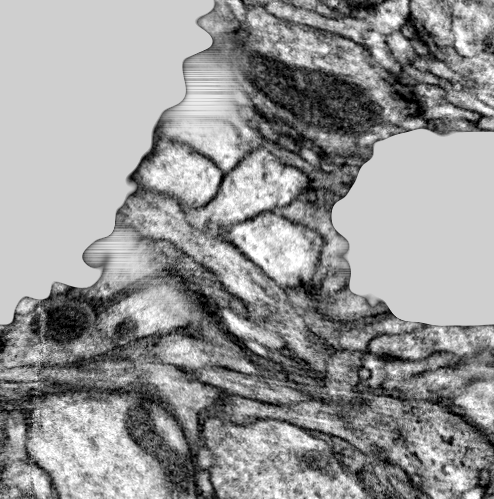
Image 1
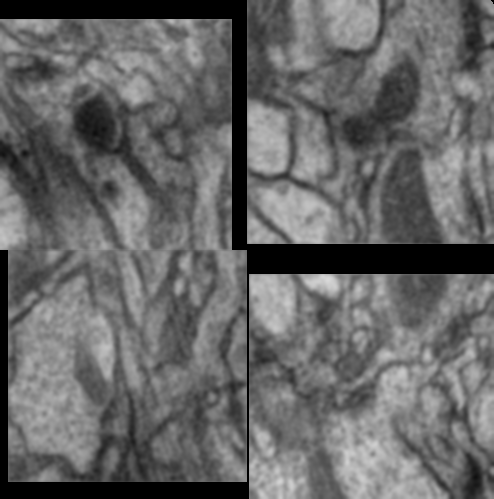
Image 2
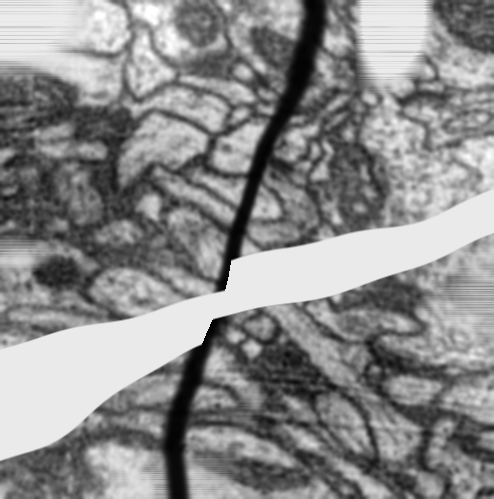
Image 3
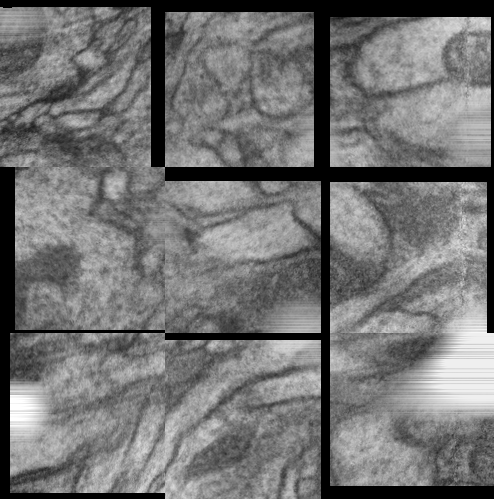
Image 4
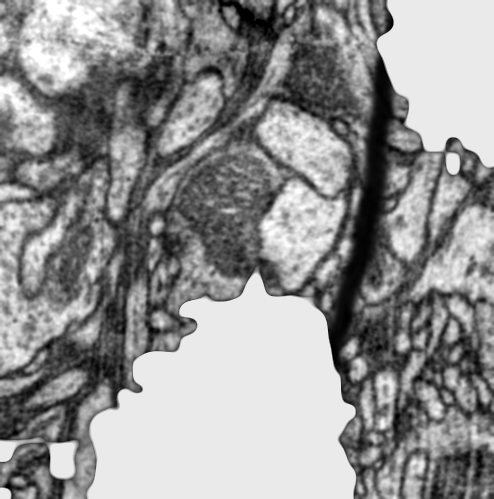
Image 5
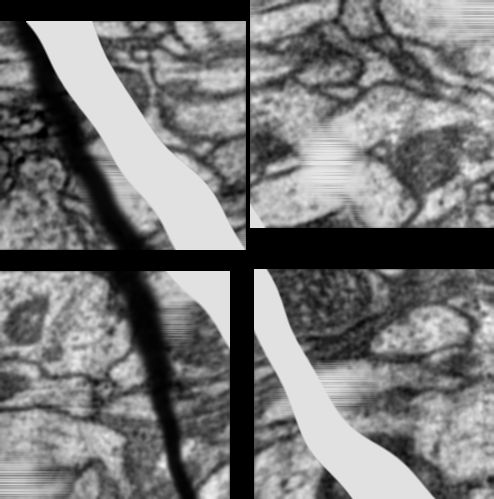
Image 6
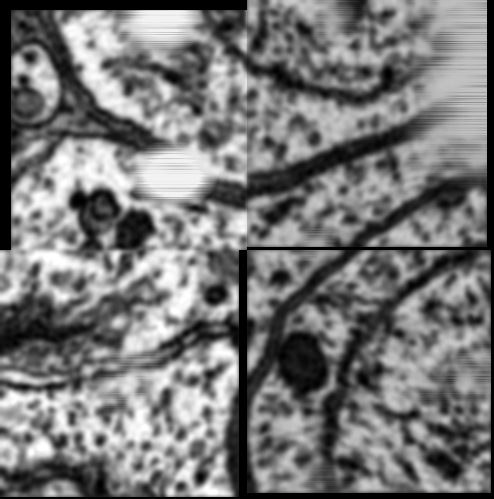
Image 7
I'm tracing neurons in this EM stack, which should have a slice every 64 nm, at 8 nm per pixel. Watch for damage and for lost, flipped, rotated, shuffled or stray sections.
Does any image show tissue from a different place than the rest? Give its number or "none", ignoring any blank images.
7

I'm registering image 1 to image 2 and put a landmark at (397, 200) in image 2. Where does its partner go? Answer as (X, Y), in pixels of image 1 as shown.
(277, 88)

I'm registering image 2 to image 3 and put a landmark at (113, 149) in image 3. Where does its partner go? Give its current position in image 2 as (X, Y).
(219, 114)

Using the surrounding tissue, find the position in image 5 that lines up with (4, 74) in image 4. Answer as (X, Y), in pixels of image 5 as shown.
(429, 487)

